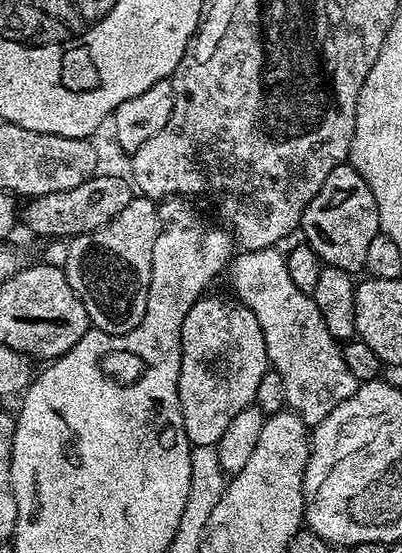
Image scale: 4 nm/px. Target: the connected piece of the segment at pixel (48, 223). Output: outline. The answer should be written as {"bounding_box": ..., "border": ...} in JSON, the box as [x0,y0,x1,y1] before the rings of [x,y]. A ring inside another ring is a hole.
{"bounding_box":[20,173,132,241],"border":[[[96,173],[84,185],[76,185],[76,189],[60,189],[60,193],[44,193],[35,195],[29,200],[27,207],[20,211],[20,223],[34,235],[43,235],[46,239],[63,239],[69,241],[76,235],[92,233],[112,217],[116,217],[130,204],[132,187],[125,178],[118,175],[102,175]]]}

